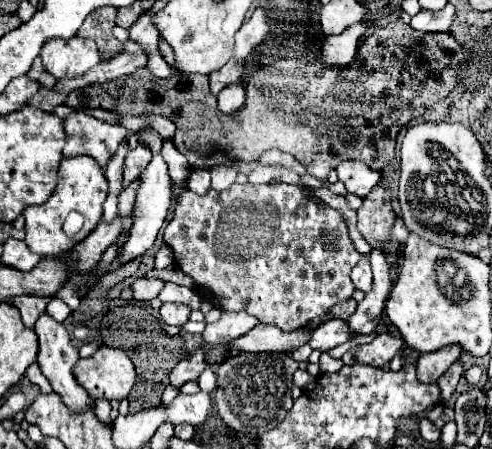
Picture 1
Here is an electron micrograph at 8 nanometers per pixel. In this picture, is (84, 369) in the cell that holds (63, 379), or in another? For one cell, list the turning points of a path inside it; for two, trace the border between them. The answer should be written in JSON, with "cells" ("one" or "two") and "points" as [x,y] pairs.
{"cells":"two","points":[[80,359],[73,366],[73,376],[87,391],[92,401],[95,402]]}

